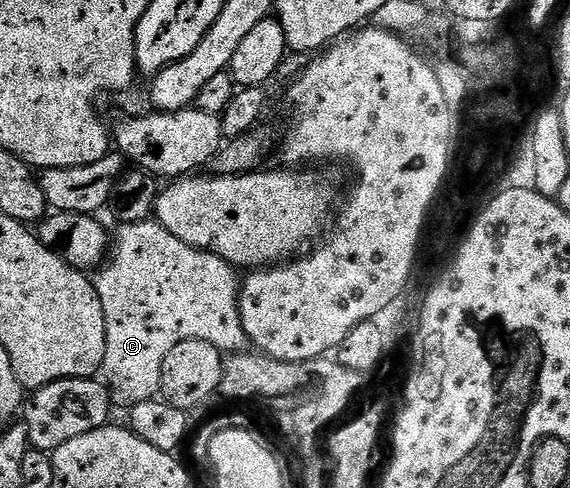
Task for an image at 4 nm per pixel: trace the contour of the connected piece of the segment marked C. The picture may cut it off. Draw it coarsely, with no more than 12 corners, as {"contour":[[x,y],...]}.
{"contour":[[121,224],[94,284],[113,406],[178,343],[250,342],[231,263]]}

